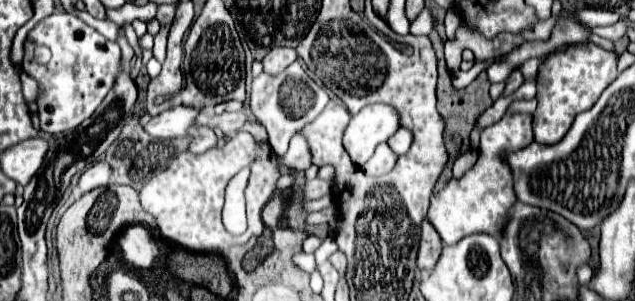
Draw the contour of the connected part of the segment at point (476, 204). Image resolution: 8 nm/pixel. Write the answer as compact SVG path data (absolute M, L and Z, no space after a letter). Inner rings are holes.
M505 115L499 123L481 131L481 147L477 165L461 179L451 179L445 189L431 195L427 219L439 233L443 245L455 245L459 239L473 233L501 235L503 223L511 205L517 201L513 191L513 175L509 165L501 159L501 151L517 151L533 143L531 115Z

